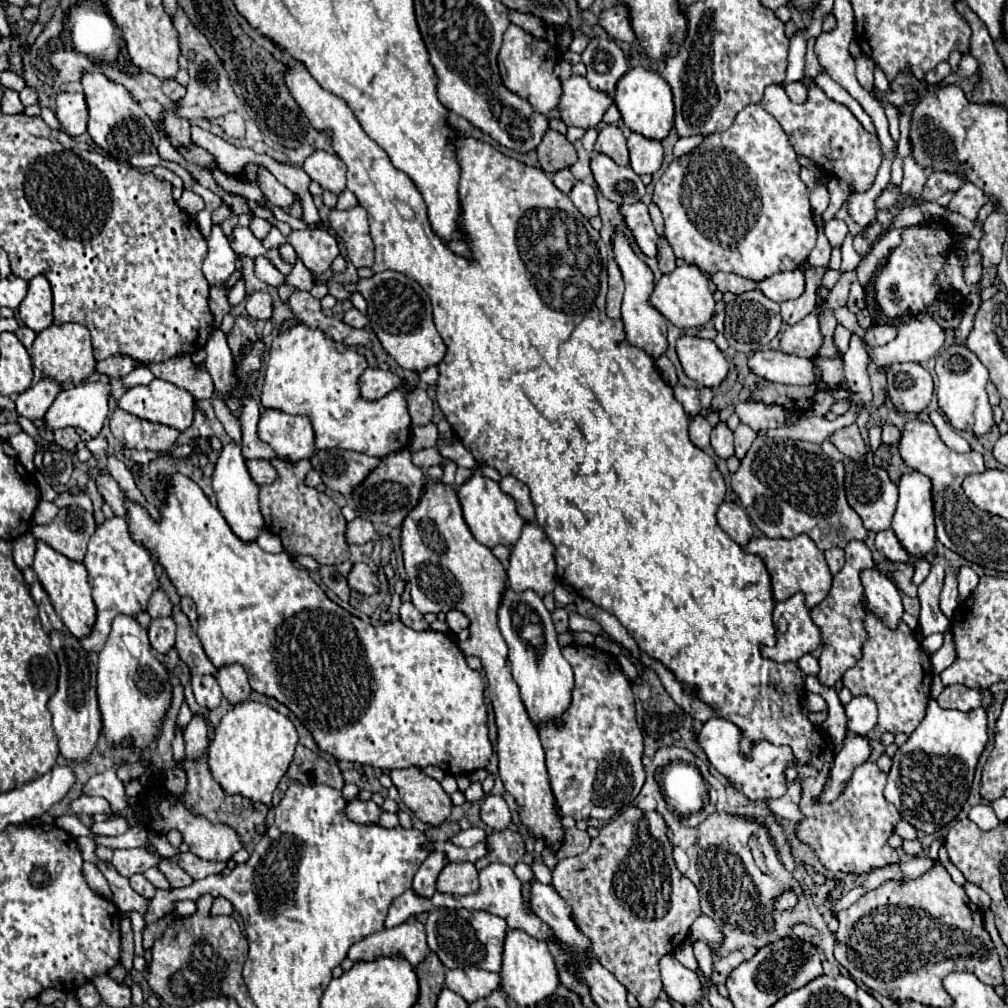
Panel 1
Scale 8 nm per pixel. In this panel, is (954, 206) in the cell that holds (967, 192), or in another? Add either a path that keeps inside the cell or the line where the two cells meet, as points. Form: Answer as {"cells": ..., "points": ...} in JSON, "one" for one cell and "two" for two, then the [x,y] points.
{"cells":"one","points":[[959,195]]}

